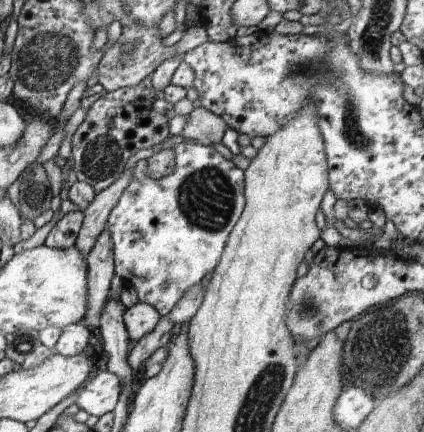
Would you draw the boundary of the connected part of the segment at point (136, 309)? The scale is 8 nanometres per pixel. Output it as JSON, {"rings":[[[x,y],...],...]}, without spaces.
{"rings":[[[138,302],[134,306],[124,311],[124,324],[128,330],[131,344],[144,338],[148,332],[154,330],[158,324],[159,312],[154,306],[149,306],[146,302]]]}

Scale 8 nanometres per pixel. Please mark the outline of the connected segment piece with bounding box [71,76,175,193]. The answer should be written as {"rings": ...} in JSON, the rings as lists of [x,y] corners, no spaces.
{"rings":[[[151,76],[136,86],[107,92],[93,102],[72,138],[71,158],[77,180],[90,184],[96,193],[102,192],[121,176],[130,156],[171,136],[168,122],[174,116],[174,105],[164,98],[164,90],[152,86]]]}

